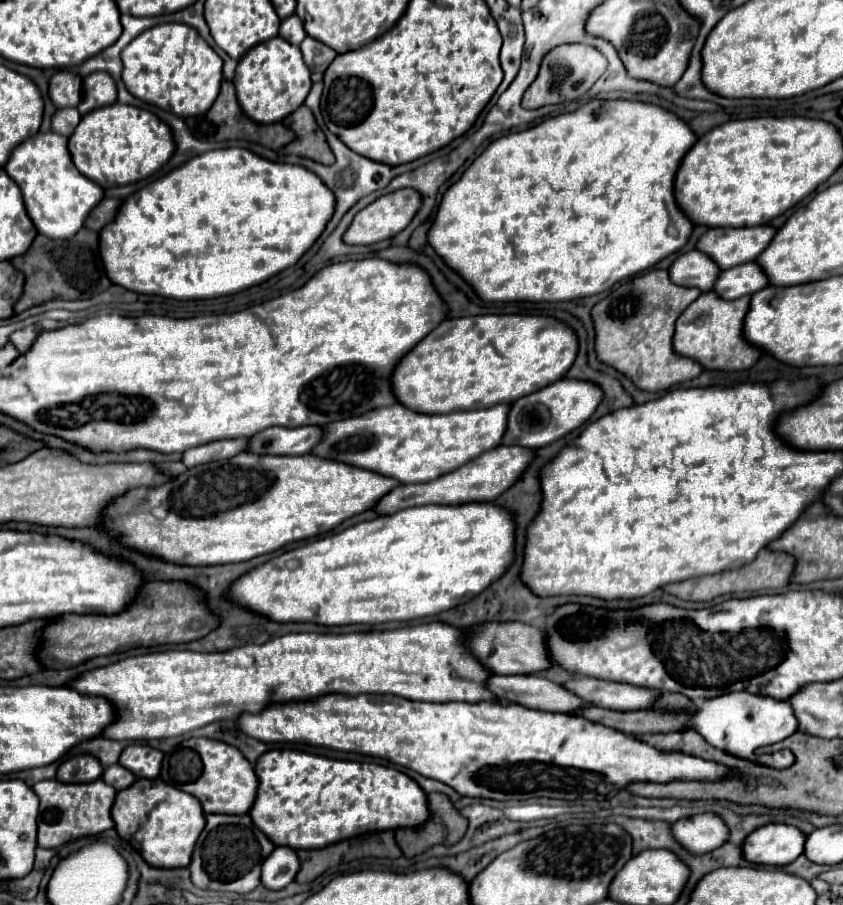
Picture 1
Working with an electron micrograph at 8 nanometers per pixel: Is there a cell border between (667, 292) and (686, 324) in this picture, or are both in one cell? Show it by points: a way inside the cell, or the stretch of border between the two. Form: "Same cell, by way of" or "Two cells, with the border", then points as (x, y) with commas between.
Two cells, with the border (702, 292), (696, 298), (696, 301), (683, 314), (680, 314), (680, 317), (676, 320), (672, 348), (680, 356), (694, 359), (702, 366), (703, 371)

